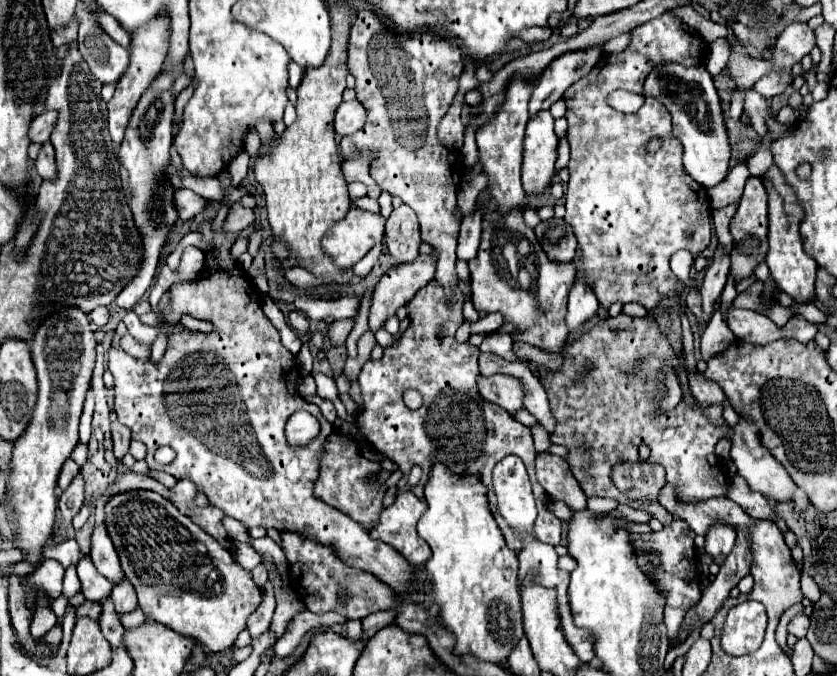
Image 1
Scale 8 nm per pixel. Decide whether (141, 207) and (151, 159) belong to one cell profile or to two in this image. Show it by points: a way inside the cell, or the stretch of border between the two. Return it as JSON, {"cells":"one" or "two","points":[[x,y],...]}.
{"cells":"one","points":[[148,181]]}

